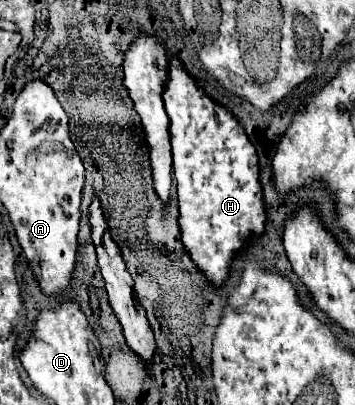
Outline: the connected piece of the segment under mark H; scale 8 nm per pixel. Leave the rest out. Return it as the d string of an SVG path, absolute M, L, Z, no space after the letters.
M175 55L167 65L163 99L171 119L169 131L179 193L181 239L193 263L211 283L221 285L229 275L233 257L245 247L247 237L251 233L261 235L265 229L267 213L259 181L257 149L235 115L213 101Z

